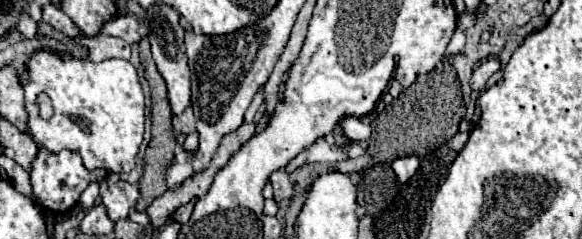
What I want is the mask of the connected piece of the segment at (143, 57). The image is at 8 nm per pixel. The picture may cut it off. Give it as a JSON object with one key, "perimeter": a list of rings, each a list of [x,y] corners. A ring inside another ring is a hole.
{"perimeter":[[[146,35],[140,39],[140,61],[146,69],[146,79],[148,79],[148,85],[152,89],[152,141],[150,141],[146,155],[144,155],[144,175],[142,175],[140,185],[138,185],[140,199],[136,203],[138,211],[146,211],[148,205],[166,191],[164,175],[166,175],[166,169],[170,167],[170,161],[174,157],[176,135],[174,135],[174,129],[172,129],[172,109],[170,109],[170,101],[168,101],[168,89],[166,89],[166,83],[164,83],[160,71],[156,69],[156,63],[154,63],[152,53],[150,53],[150,39]]]}

